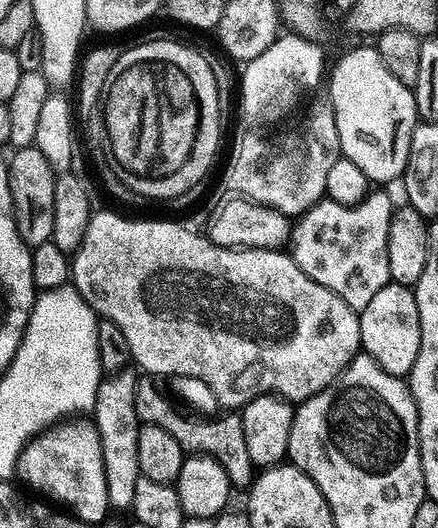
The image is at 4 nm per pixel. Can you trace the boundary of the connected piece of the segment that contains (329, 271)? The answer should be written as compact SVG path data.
M373 189L370 190L369 196L365 198L362 203L354 207L347 205L339 205L335 201L331 201L328 197L321 200L309 211L303 212L296 220L295 226L291 231L291 254L295 262L299 265L299 269L303 269L303 273L307 273L307 277L311 277L311 281L315 281L319 285L323 285L323 289L327 289L331 293L338 295L351 310L355 312L366 311L368 306L371 305L371 299L375 297L375 293L379 293L387 284L392 280L393 274L391 273L391 265L389 264L389 240L393 224L395 222L395 206L393 207L393 199L388 195L388 190Z

